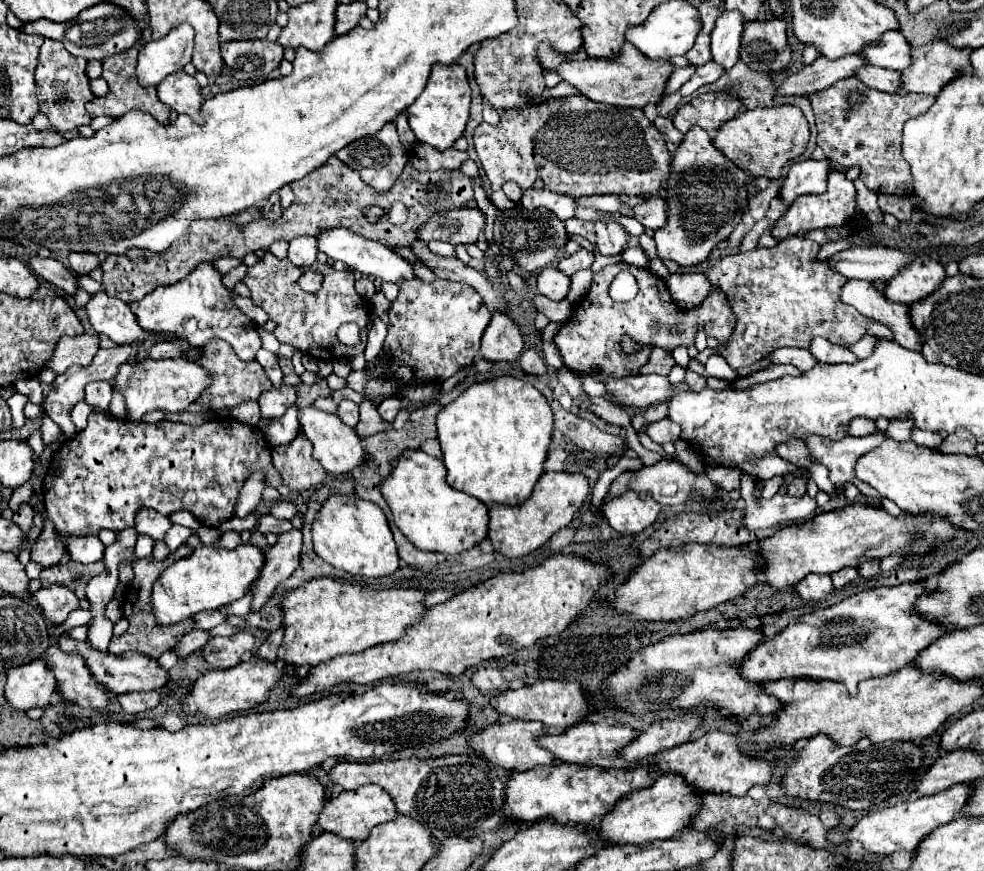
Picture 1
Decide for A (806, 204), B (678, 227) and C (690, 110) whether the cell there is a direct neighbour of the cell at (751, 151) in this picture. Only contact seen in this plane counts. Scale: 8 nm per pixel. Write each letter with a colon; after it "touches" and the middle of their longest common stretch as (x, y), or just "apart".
A: apart
B: touches (730, 159)
C: touches (727, 121)

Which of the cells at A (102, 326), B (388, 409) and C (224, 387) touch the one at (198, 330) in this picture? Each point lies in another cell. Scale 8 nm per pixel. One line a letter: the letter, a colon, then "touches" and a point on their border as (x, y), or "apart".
A: touches (136, 320)
B: apart
C: touches (231, 348)

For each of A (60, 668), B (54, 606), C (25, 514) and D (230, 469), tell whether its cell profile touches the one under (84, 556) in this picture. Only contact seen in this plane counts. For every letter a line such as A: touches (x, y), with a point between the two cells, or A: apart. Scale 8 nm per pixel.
A: apart
B: apart
C: apart
D: touches (82, 537)

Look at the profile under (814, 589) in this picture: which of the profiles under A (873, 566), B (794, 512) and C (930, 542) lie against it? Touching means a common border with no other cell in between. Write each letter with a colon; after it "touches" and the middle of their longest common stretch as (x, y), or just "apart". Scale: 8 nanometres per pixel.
A: apart
B: apart
C: touches (811, 573)

